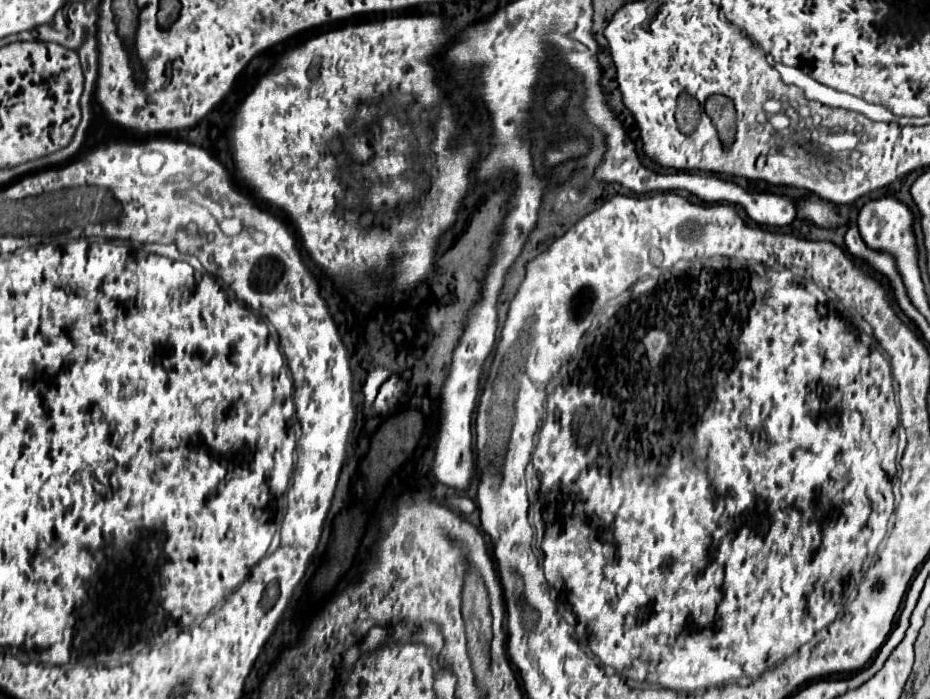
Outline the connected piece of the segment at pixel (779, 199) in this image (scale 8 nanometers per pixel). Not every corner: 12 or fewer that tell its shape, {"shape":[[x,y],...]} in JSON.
{"shape":[[745,193],[747,215],[767,227],[783,227],[797,215],[785,195]]}

